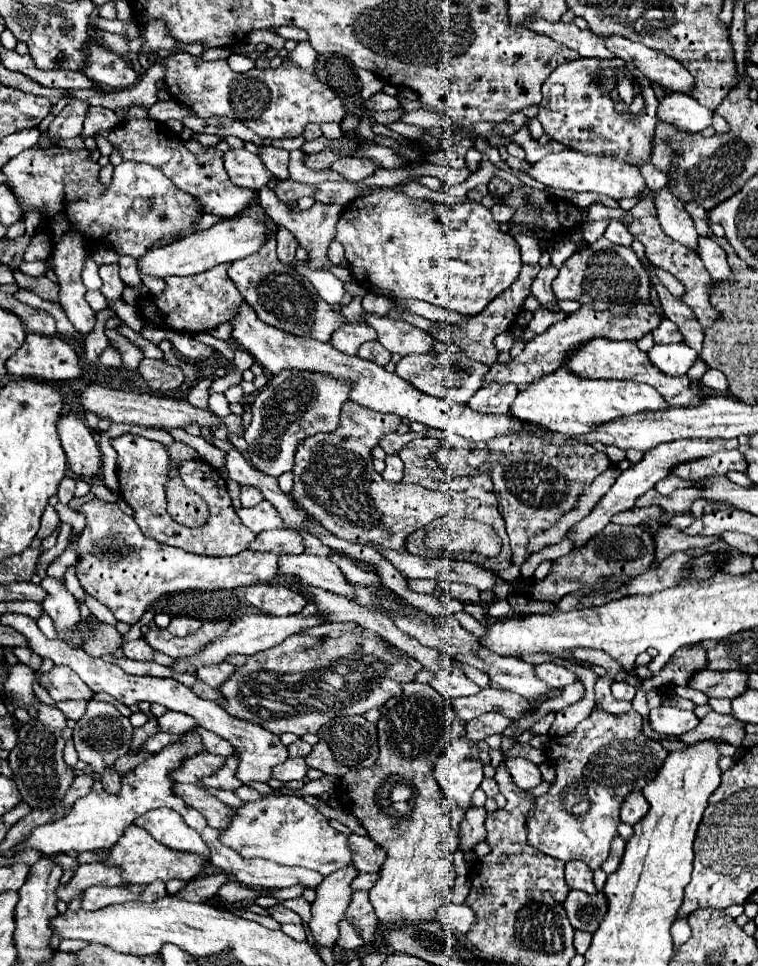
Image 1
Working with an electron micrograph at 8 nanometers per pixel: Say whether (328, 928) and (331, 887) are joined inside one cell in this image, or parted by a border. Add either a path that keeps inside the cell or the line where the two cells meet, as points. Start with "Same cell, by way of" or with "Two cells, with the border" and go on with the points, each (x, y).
Same cell, by way of (321, 908)

